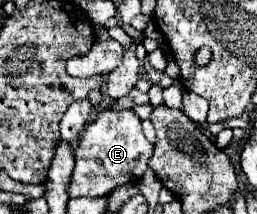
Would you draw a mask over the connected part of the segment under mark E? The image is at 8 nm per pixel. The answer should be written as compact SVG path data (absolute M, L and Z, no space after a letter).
M103 110L85 128L77 150L75 150L75 170L67 186L71 198L79 196L107 196L117 186L141 180L147 170L153 146L147 142L141 130L141 120L133 110Z

